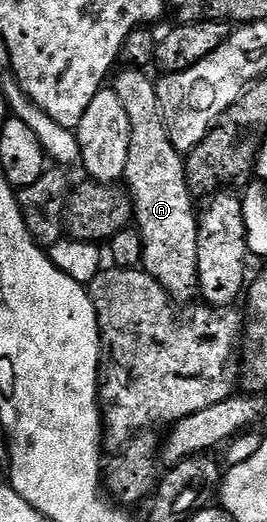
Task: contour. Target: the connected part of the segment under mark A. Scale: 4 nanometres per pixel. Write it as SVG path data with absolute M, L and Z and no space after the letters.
M119 68L113 74L112 88L124 103L125 114L128 115L131 124L124 185L130 198L134 200L133 224L142 240L143 253L140 265L162 284L171 301L190 301L193 297L197 298L200 293L198 213L196 205L194 209L195 198L186 178L186 162L168 135L155 78L150 78L145 68L125 68Z

